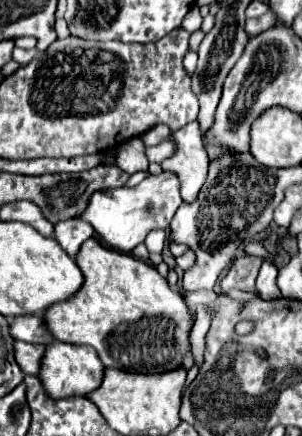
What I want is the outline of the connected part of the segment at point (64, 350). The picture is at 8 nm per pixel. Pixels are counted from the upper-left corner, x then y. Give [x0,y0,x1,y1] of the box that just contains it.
[38,341,104,399]

